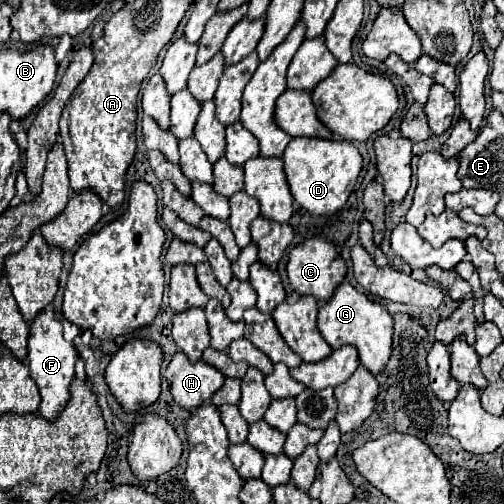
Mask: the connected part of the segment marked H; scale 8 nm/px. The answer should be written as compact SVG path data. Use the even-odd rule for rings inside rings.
M181 351L171 359L165 379L175 403L187 411L199 409L225 383L223 373L219 373L215 367L207 365L205 361L191 363Z

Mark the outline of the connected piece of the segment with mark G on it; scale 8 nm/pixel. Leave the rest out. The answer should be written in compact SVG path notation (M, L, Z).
M343 281L335 295L319 309L319 317L317 317L317 325L321 335L327 339L327 343L333 349L339 349L343 345L353 345L359 351L359 361L361 365L371 371L373 375L377 375L379 371L385 369L389 357L391 357L391 337L393 337L393 317L389 315L389 311L371 301L365 293L357 291L351 283Z

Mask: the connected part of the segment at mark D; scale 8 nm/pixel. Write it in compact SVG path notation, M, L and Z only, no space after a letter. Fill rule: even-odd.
M295 137L283 153L285 175L291 187L295 201L307 209L311 215L333 215L349 199L355 181L361 173L361 153L349 141L331 141L331 139L311 139Z

